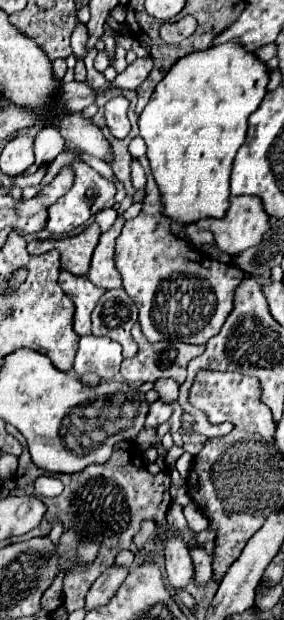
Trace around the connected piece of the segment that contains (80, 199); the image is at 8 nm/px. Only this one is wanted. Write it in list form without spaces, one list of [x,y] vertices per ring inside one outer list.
[[[59,154],[59,156],[49,164],[49,170],[47,170],[43,182],[41,182],[37,188],[25,188],[25,190],[23,190],[23,198],[31,198],[31,196],[39,194],[39,190],[41,190],[45,184],[49,184],[49,182],[55,178],[55,174],[61,172],[63,166],[71,166],[71,168],[75,170],[75,182],[73,182],[71,190],[69,190],[65,196],[61,196],[61,198],[49,208],[49,216],[47,216],[45,230],[55,232],[55,234],[71,232],[73,228],[85,224],[85,222],[89,220],[89,216],[93,216],[95,212],[113,206],[113,204],[115,204],[115,192],[117,192],[115,186],[113,186],[113,182],[105,180],[103,176],[99,176],[91,166],[87,166],[85,162],[81,162],[79,158],[73,158],[71,154]]]

